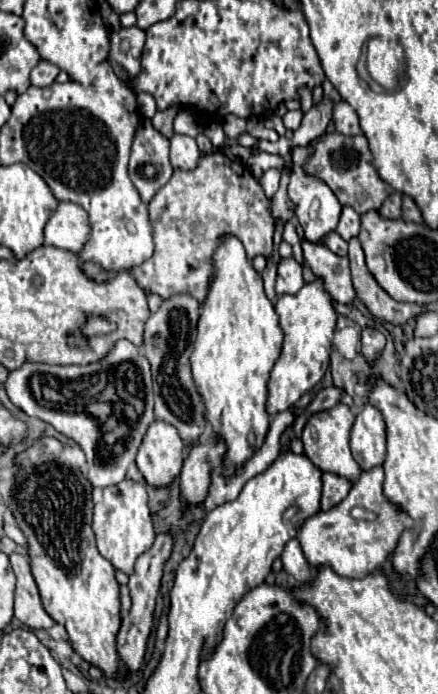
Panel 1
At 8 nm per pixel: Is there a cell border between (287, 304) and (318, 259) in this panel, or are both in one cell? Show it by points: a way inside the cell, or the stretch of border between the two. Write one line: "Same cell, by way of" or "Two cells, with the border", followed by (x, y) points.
Two cells, with the border (317, 277), (321, 278), (324, 281), (324, 286), (326, 287), (328, 294), (330, 294), (334, 302)

